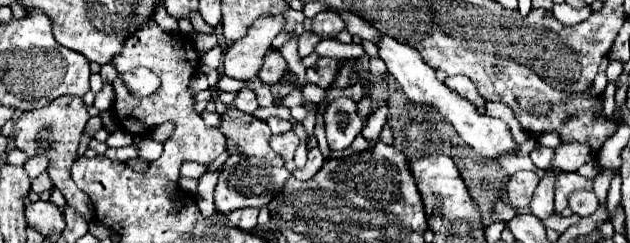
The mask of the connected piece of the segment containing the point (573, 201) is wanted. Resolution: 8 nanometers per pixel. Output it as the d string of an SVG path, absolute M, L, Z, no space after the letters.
M574 192L568 198L568 206L572 208L574 214L578 216L590 216L596 208L598 208L598 200L594 196L594 192Z

